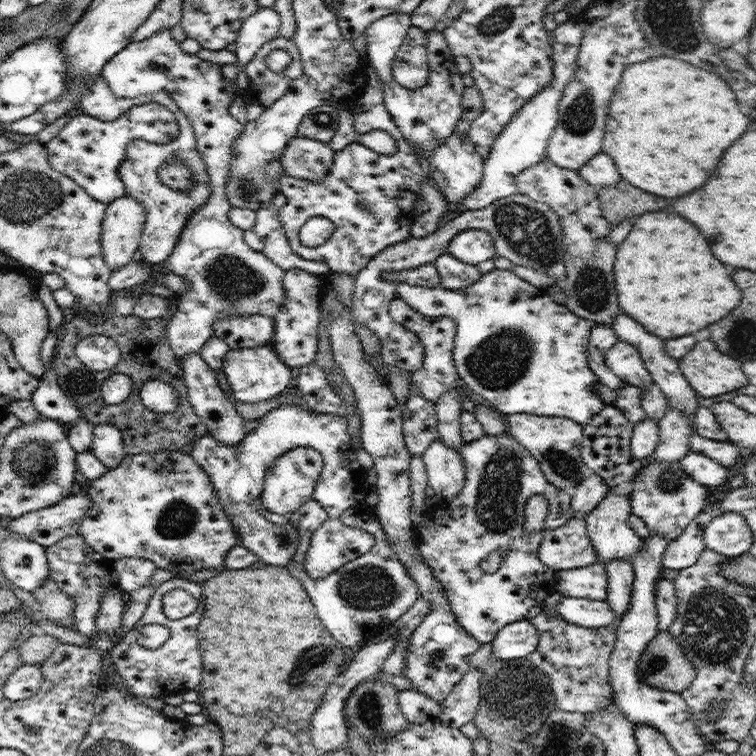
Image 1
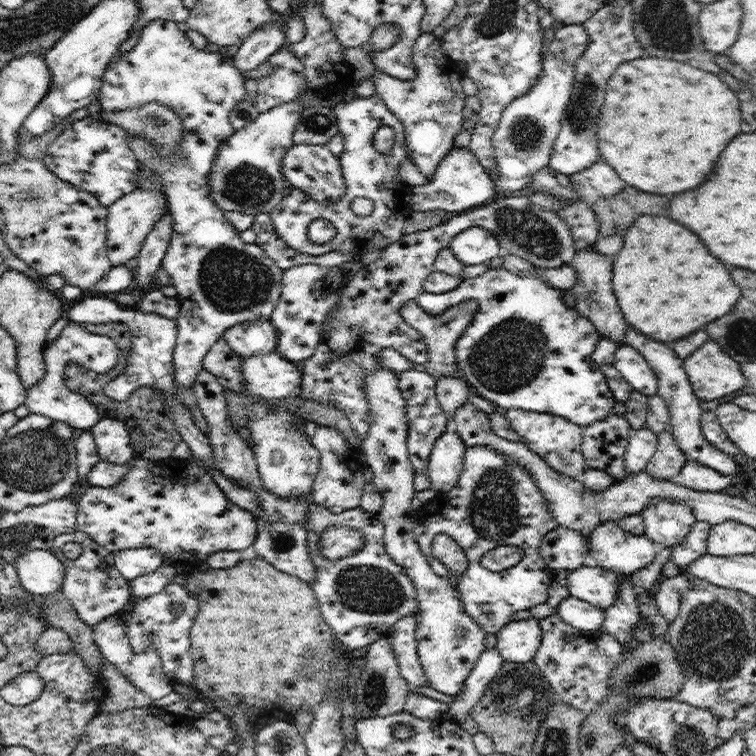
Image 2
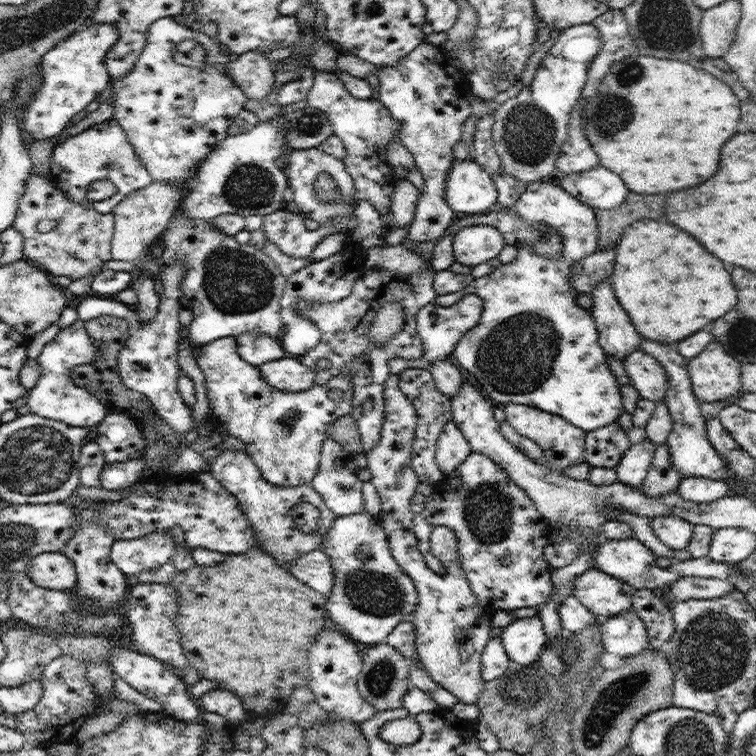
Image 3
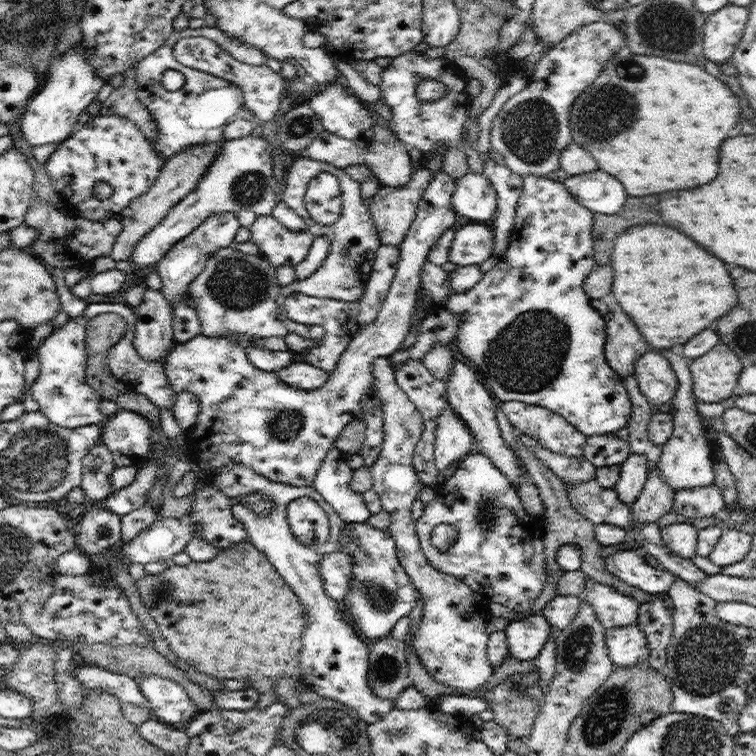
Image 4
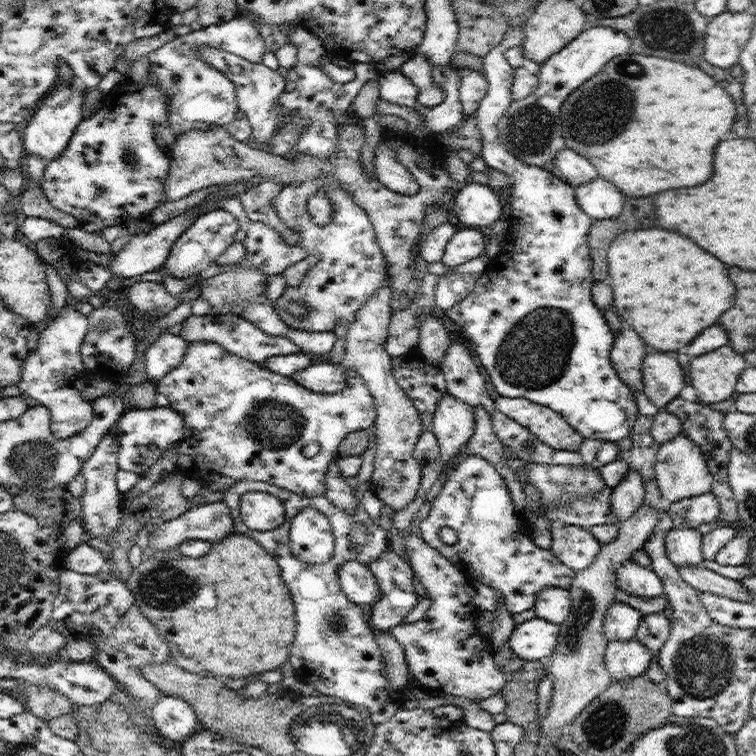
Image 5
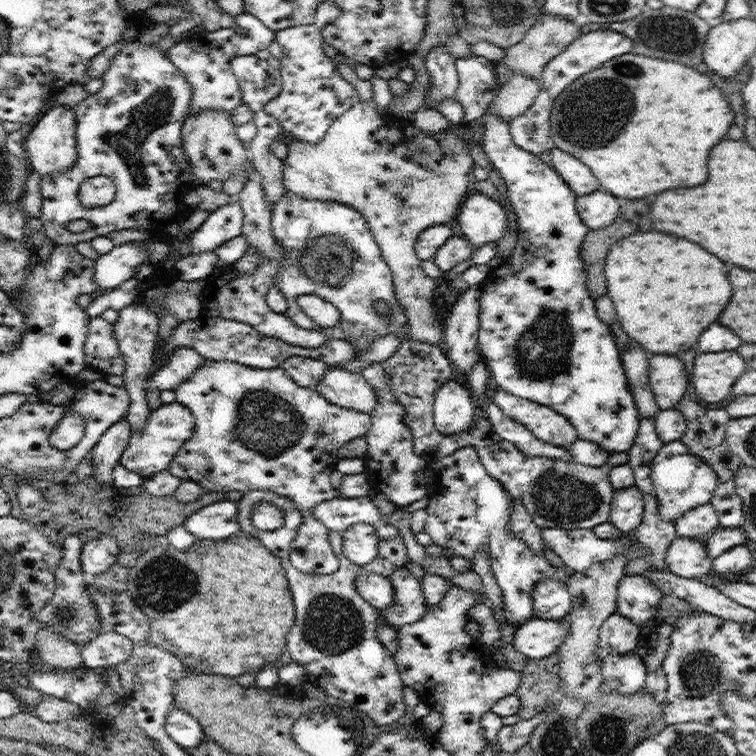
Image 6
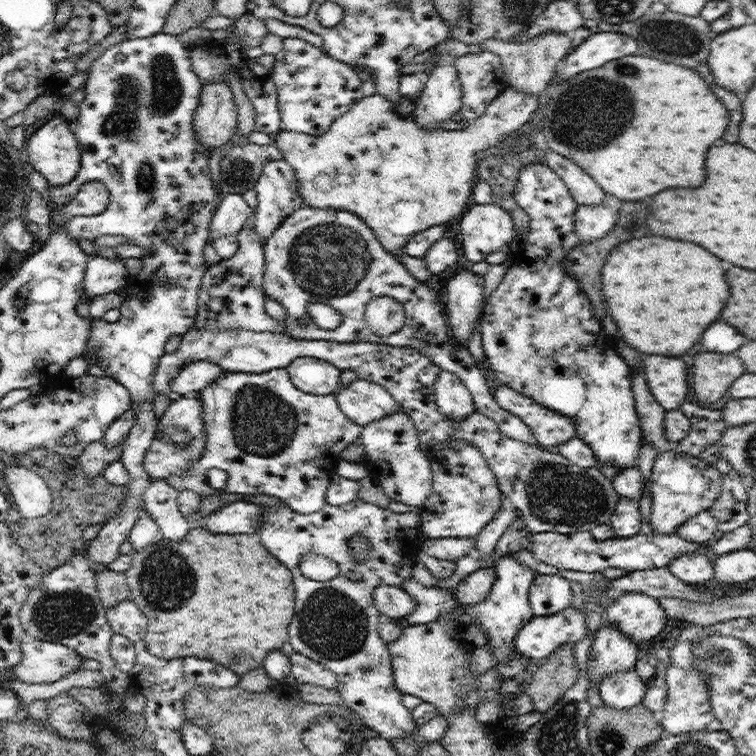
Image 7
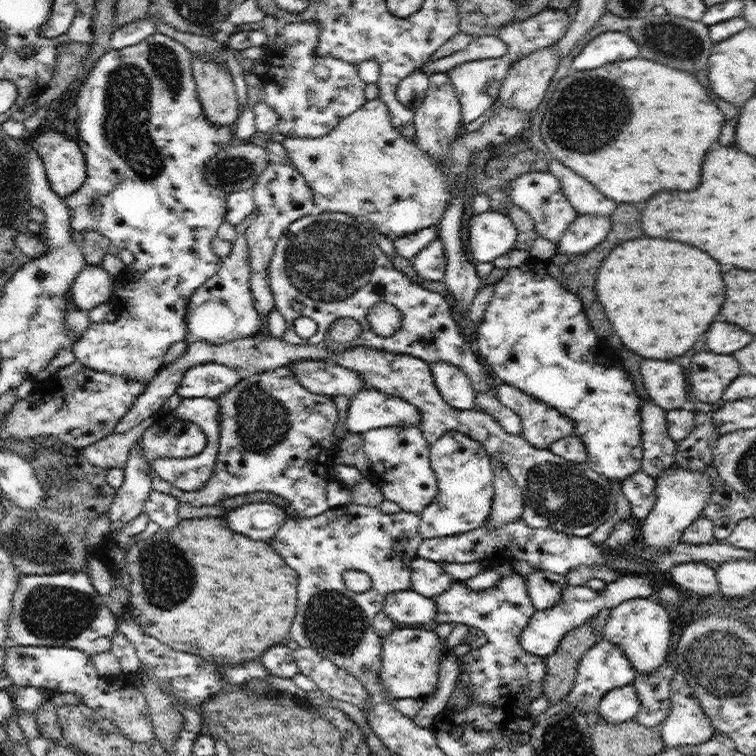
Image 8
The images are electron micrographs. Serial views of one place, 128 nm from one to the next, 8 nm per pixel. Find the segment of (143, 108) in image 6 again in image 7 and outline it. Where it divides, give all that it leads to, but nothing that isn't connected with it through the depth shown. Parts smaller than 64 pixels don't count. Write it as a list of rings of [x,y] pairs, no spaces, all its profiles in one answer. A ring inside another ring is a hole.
[[[162,32],[148,38],[124,39],[119,44],[110,46],[93,61],[87,71],[83,89],[85,96],[79,104],[77,119],[69,124],[81,150],[81,169],[72,183],[66,186],[50,185],[48,196],[54,208],[64,208],[75,200],[75,195],[86,182],[102,181],[110,193],[110,203],[101,214],[74,216],[64,225],[50,218],[50,230],[54,232],[62,228],[76,242],[88,239],[94,243],[98,235],[121,235],[127,238],[129,244],[142,247],[146,251],[144,258],[141,258],[140,272],[137,276],[127,278],[124,287],[126,298],[119,308],[120,319],[114,323],[91,319],[92,334],[83,352],[87,362],[91,352],[91,356],[95,358],[97,365],[107,372],[107,376],[115,378],[130,391],[131,406],[137,414],[134,426],[122,443],[121,462],[130,475],[127,499],[119,506],[117,515],[102,527],[98,537],[87,541],[85,545],[84,554],[92,563],[107,566],[118,558],[120,544],[127,540],[144,510],[144,491],[149,487],[151,476],[144,470],[142,463],[155,439],[159,422],[153,411],[153,380],[160,359],[165,353],[166,341],[172,335],[186,335],[195,327],[198,293],[208,269],[204,264],[204,250],[209,245],[208,240],[211,240],[210,223],[222,198],[216,185],[212,184],[208,167],[209,150],[199,141],[194,130],[194,113],[200,104],[202,84],[192,68],[187,43],[180,42],[177,36]]]

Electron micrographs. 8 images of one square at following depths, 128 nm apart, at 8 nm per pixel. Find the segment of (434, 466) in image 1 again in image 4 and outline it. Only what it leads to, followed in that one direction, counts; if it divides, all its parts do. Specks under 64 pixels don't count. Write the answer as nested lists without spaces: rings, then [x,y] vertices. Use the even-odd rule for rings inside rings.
[[[451,406],[443,408],[435,428],[436,469],[440,472],[460,460],[472,448],[473,442],[466,421]]]

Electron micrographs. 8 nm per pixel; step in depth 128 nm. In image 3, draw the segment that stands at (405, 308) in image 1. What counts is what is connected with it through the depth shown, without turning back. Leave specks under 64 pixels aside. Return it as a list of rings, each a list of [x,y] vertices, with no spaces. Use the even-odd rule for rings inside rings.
[[[465,295],[462,300],[449,307],[443,307],[436,303],[427,304],[416,312],[416,328],[418,336],[421,338],[423,353],[420,358],[408,360],[407,358],[392,358],[388,360],[388,371],[390,374],[399,375],[402,371],[408,368],[423,368],[428,369],[434,362],[450,358],[453,354],[458,341],[469,332],[482,316],[483,302],[479,296]]]

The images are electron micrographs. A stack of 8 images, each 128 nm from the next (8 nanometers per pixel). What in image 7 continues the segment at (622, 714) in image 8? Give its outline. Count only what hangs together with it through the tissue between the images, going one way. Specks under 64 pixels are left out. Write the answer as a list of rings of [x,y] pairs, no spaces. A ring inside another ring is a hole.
[[[635,669],[628,672],[610,673],[598,686],[600,697],[608,707],[622,711],[634,709],[643,703],[646,686]]]

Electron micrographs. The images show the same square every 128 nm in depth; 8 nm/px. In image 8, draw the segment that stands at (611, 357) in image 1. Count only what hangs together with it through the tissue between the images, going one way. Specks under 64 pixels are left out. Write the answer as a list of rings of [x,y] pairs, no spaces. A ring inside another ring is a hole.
[[[642,358],[642,378],[647,396],[665,411],[686,407],[686,376],[680,364]]]

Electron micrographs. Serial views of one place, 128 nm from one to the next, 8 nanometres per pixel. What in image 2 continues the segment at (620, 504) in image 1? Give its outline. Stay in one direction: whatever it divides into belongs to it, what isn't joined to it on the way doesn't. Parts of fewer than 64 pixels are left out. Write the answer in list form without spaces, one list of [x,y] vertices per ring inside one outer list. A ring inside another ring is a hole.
[[[609,520],[599,524],[588,536],[589,554],[597,560],[598,566],[618,574],[633,576],[655,561],[655,543],[644,536],[636,536],[622,530],[618,521]]]

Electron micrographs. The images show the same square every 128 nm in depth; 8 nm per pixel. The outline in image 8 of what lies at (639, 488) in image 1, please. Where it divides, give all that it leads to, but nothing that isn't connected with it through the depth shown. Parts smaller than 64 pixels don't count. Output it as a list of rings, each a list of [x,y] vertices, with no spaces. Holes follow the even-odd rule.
[[[683,562],[671,568],[666,575],[674,586],[696,592],[697,599],[712,596],[719,588],[715,570],[705,562]]]

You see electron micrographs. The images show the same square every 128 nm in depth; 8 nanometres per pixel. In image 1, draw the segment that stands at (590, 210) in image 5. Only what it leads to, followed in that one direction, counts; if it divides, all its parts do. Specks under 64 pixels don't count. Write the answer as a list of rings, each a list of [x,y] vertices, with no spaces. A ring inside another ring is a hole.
[[[602,150],[577,171],[586,183],[594,186],[596,193],[600,193],[606,186],[614,186],[620,182],[614,160],[610,160],[610,156],[606,156]]]

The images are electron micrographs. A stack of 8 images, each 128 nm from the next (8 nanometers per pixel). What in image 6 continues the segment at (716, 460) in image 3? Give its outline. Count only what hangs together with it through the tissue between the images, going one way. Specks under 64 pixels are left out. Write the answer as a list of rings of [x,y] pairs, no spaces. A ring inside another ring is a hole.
[[[680,439],[664,443],[653,459],[650,473],[652,484],[658,499],[658,512],[664,520],[674,522],[685,512],[708,504],[717,487],[717,472],[699,456],[690,452]]]

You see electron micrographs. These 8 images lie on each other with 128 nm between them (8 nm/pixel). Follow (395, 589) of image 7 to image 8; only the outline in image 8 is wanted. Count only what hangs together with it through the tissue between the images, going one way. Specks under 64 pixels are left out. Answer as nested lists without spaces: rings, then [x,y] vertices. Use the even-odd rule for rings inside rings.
[[[408,590],[390,592],[384,601],[383,610],[390,618],[408,625],[432,624],[437,617],[437,604],[433,598]]]

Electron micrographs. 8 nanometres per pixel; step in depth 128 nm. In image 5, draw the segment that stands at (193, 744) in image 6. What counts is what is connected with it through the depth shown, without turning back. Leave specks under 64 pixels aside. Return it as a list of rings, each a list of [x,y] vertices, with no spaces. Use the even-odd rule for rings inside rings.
[[[162,692],[150,714],[161,735],[175,745],[182,744],[201,726],[195,711],[187,701]]]

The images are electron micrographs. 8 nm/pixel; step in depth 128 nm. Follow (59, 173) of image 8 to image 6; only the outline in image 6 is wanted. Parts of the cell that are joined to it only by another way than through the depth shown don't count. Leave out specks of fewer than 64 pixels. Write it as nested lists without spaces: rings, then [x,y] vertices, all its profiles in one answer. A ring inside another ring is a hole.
[[[54,103],[38,121],[34,122],[35,125],[25,139],[25,158],[29,160],[33,170],[40,176],[44,176],[73,168],[78,158],[78,149],[76,148],[77,120],[73,109]]]

